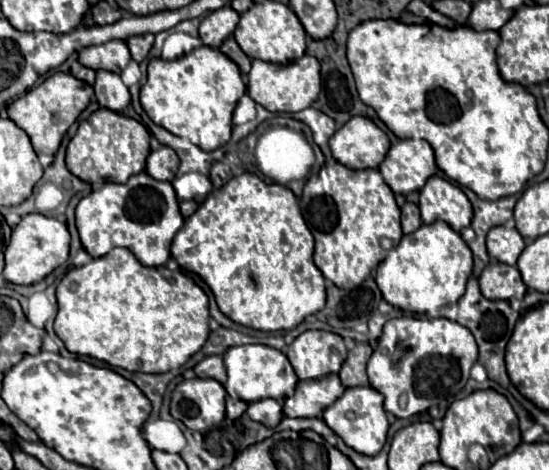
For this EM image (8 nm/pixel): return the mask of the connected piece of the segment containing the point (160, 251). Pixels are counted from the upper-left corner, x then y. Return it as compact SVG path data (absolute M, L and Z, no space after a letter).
M145 171L133 175L127 183L103 183L75 209L77 231L85 251L91 257L103 257L113 247L127 247L147 267L161 267L171 257L169 245L183 225L179 201L169 181L151 179Z

